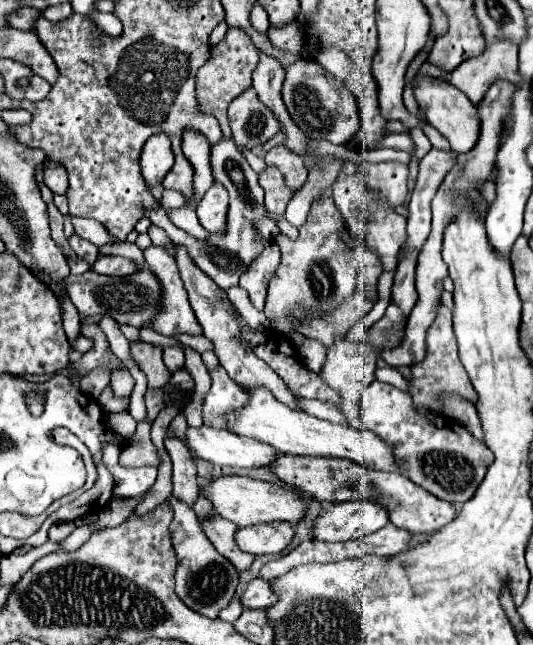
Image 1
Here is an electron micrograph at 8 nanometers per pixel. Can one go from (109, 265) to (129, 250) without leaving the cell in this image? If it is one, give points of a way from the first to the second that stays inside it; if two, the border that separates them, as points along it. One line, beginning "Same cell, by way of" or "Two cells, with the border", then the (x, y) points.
Two cells, with the border (100, 255), (122, 256), (122, 258), (128, 258), (128, 260), (132, 260), (135, 263), (136, 272)

